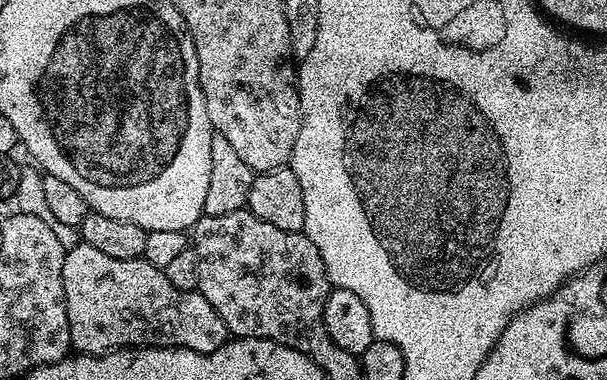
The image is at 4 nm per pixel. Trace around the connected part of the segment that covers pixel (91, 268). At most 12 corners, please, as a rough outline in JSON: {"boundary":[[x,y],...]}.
{"boundary":[[63,258],[69,343],[214,352],[229,327],[151,262]]}

